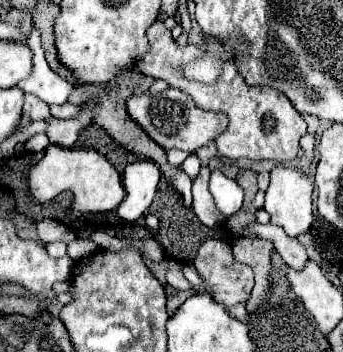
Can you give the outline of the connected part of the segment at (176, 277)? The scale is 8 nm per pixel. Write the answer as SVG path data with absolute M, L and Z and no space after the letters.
M169 260L167 268L167 284L175 290L191 290L193 286L187 282L187 278L181 272L181 264L177 260Z

